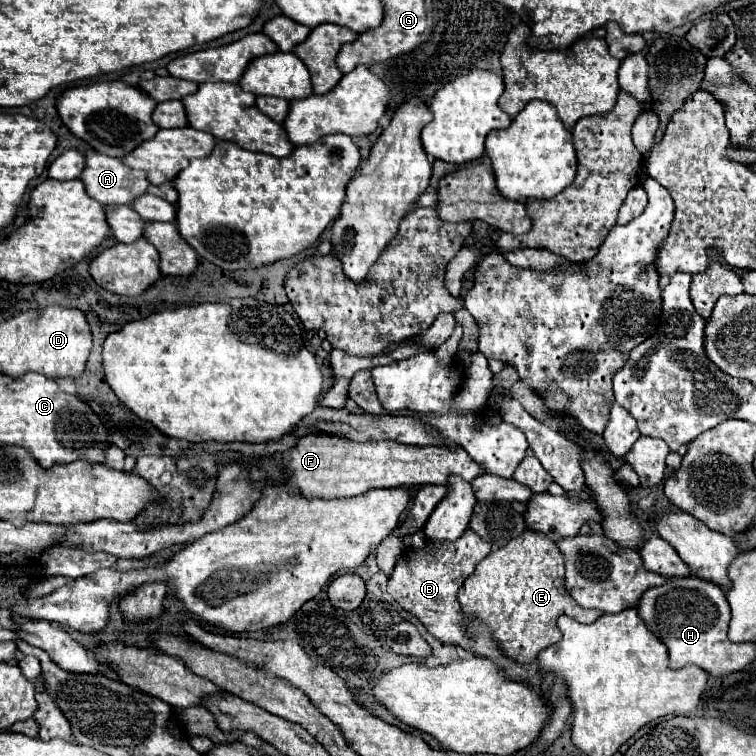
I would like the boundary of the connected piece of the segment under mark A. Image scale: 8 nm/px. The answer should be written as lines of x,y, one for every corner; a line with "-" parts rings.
87,151
87,167
81,181
89,197
101,205
131,205
137,197
147,193
149,181
143,175
133,175
133,169
123,165
121,159

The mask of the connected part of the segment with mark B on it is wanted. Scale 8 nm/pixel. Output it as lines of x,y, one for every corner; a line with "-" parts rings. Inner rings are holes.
469,527
453,543
449,543
445,539
425,539
423,549
409,549
407,547
403,551
403,555
397,559
395,569
389,575
387,591
405,611
415,615
425,625
425,629
435,639
439,639
441,643
463,647
465,651
471,651
471,653
475,653
479,657
485,657
485,659
491,659
495,665
499,665
499,669
503,669
507,679
531,685
529,671
523,669
521,665
517,665
513,659
509,659
499,649
499,643
493,639
493,635
485,627
485,623
481,623
479,619
473,619
467,613
463,613
461,603
457,599
459,587
473,573
475,565
483,557
489,555
489,551
491,551
491,545
487,541
483,541

